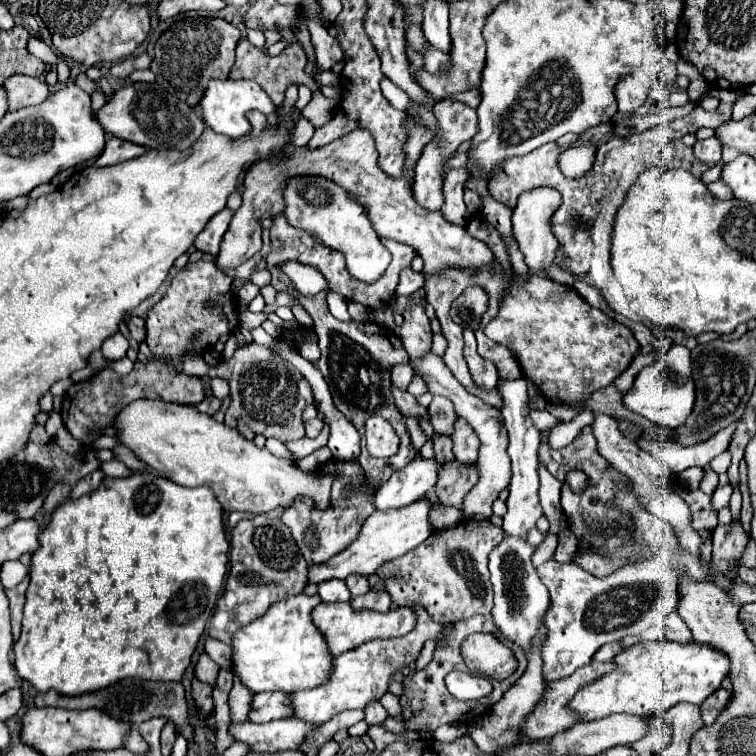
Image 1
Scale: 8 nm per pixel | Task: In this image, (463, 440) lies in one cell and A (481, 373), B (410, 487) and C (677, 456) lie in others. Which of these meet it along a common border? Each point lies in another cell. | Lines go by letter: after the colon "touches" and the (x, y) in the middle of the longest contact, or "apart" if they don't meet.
A: apart
B: apart
C: apart

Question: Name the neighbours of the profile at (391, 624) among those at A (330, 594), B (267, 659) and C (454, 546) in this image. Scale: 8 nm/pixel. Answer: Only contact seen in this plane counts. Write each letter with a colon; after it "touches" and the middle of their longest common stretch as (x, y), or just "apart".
A: touches (336, 601)
B: touches (321, 630)
C: touches (404, 606)

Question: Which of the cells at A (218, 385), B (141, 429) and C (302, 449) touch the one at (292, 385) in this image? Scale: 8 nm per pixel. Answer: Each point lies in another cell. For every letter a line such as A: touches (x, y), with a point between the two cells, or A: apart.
A: touches (225, 380)
B: touches (229, 426)
C: touches (294, 439)

